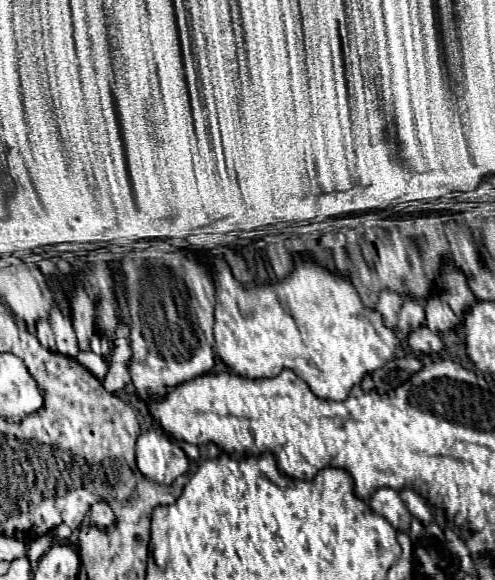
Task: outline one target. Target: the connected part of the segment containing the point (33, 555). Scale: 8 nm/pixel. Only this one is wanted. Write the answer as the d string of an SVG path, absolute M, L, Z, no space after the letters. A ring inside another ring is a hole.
M51 531L46 535L37 538L37 540L33 540L27 554L30 562L32 564L37 564L41 556L43 556L43 554L45 554L45 552L47 552L50 547L57 542L60 542L60 539L56 535L55 531Z

